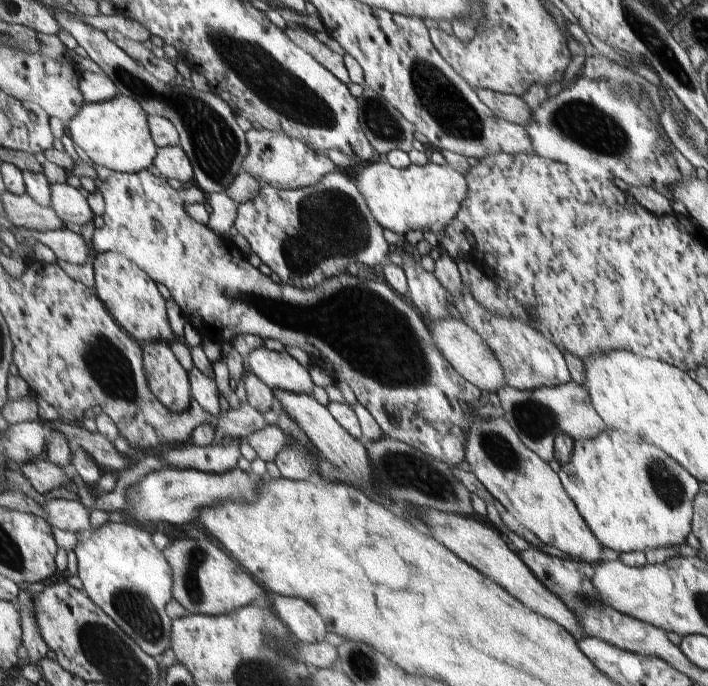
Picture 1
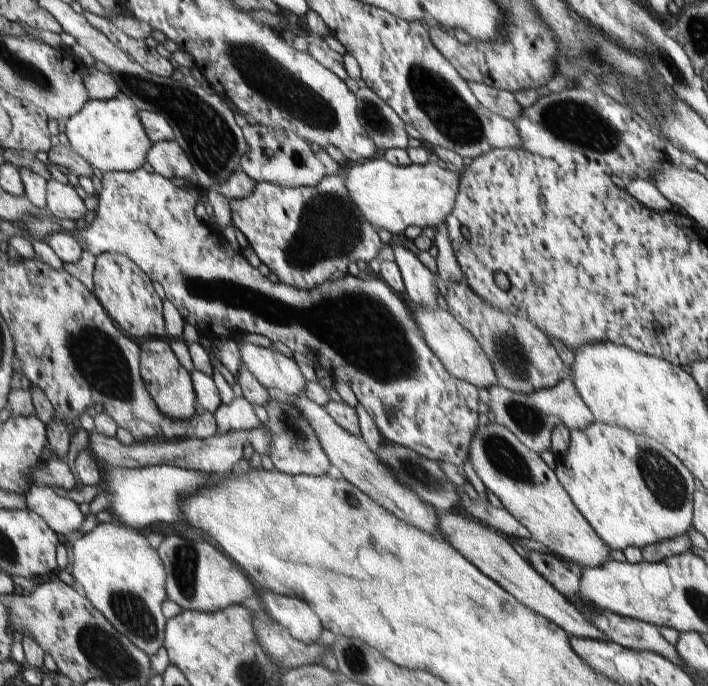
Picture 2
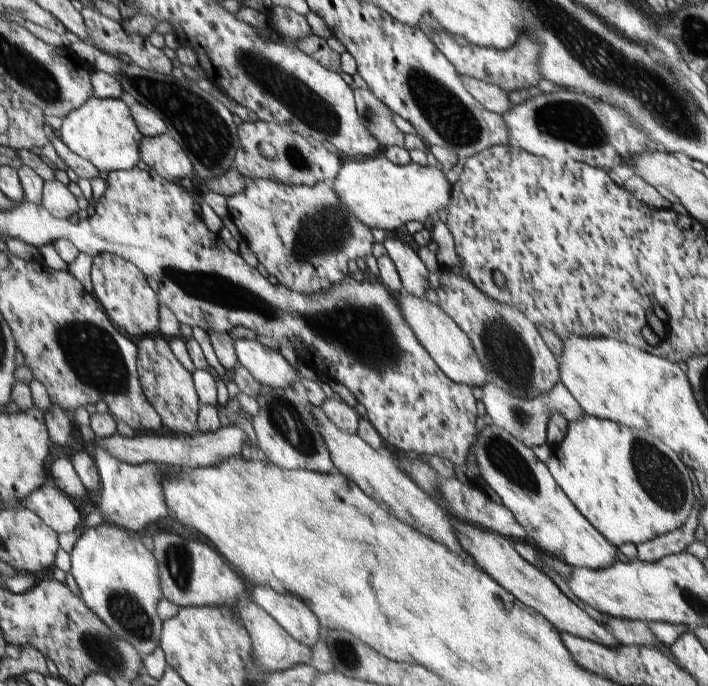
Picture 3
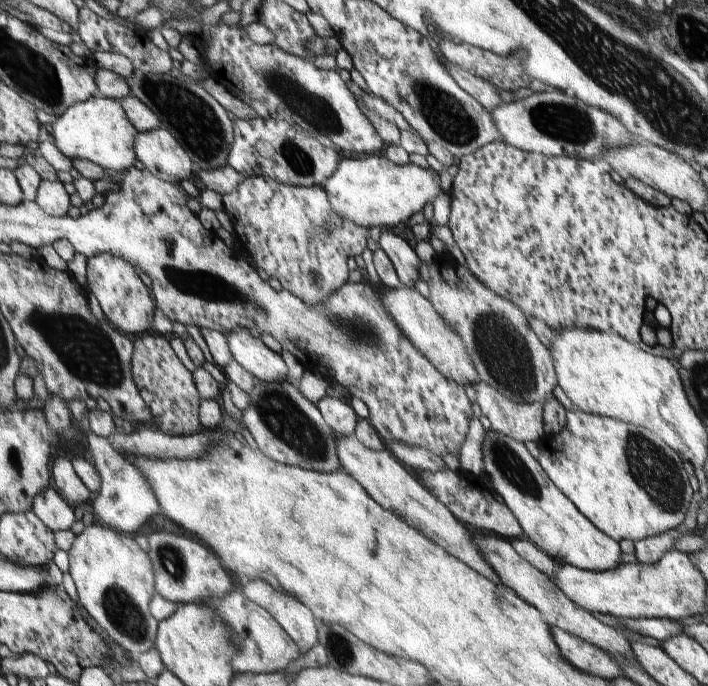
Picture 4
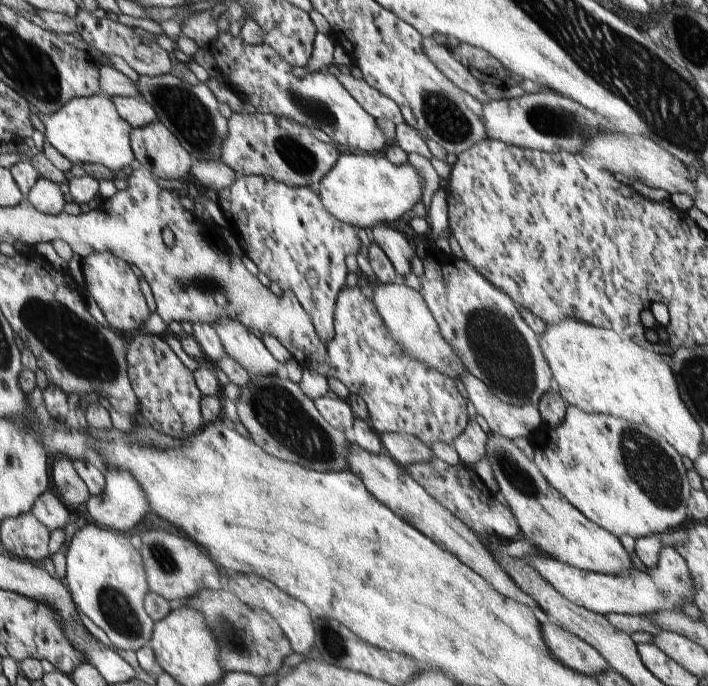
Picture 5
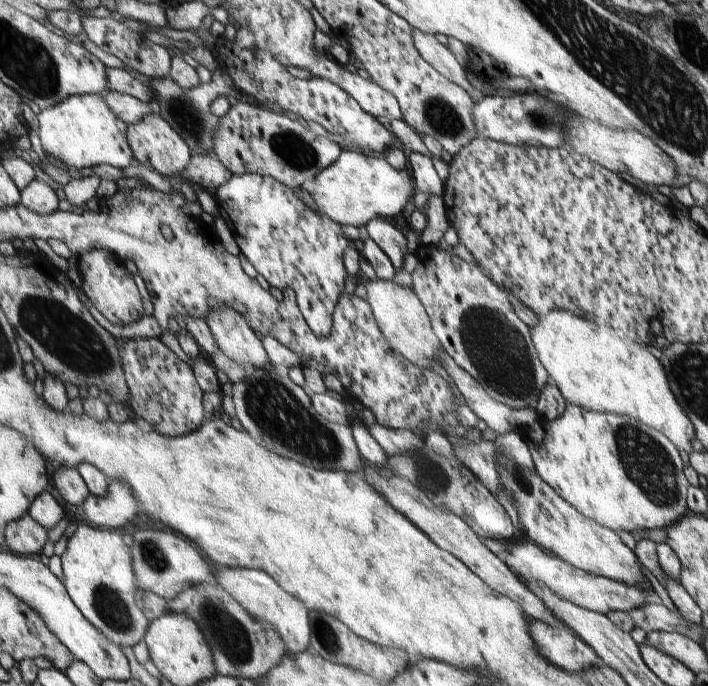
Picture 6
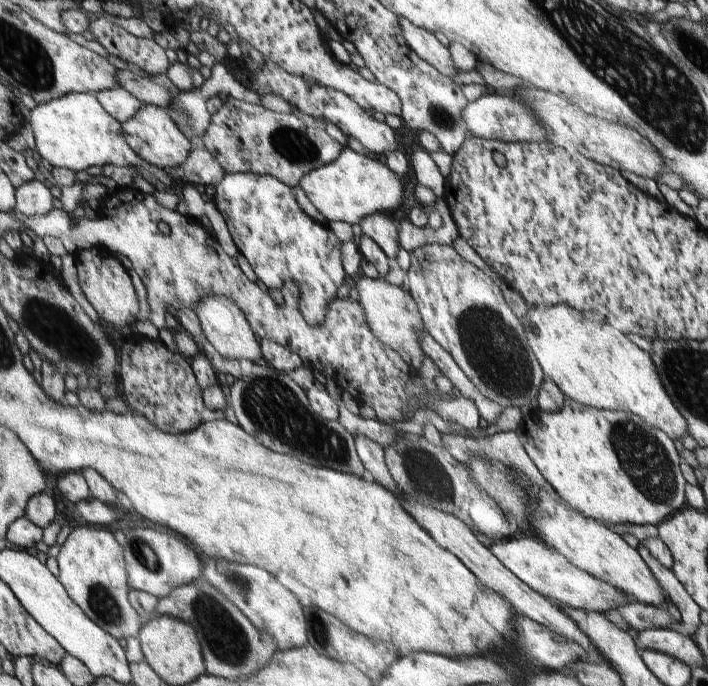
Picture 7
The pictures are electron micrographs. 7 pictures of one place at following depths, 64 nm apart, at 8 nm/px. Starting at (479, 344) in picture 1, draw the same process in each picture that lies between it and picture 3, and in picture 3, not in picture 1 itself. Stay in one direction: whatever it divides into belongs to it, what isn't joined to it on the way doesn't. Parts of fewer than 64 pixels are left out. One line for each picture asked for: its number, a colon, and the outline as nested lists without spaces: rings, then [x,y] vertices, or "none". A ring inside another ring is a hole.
2: [[[413,306],[413,320],[417,324],[417,328],[421,330],[427,346],[431,348],[431,352],[439,358],[439,362],[447,368],[449,374],[453,374],[453,378],[457,380],[463,380],[463,382],[469,382],[477,388],[491,388],[497,384],[497,376],[491,368],[491,364],[487,362],[485,354],[481,352],[477,340],[445,310],[441,308],[423,308],[423,306]]]
3: [[[403,290],[397,296],[397,304],[399,304],[403,320],[409,324],[409,328],[417,336],[419,344],[425,348],[425,352],[431,356],[431,360],[435,360],[435,364],[445,372],[445,376],[449,376],[457,384],[469,384],[469,388],[483,386],[487,382],[485,370],[479,364],[479,358],[477,358],[471,342],[437,304],[431,304],[425,298],[417,298]]]

